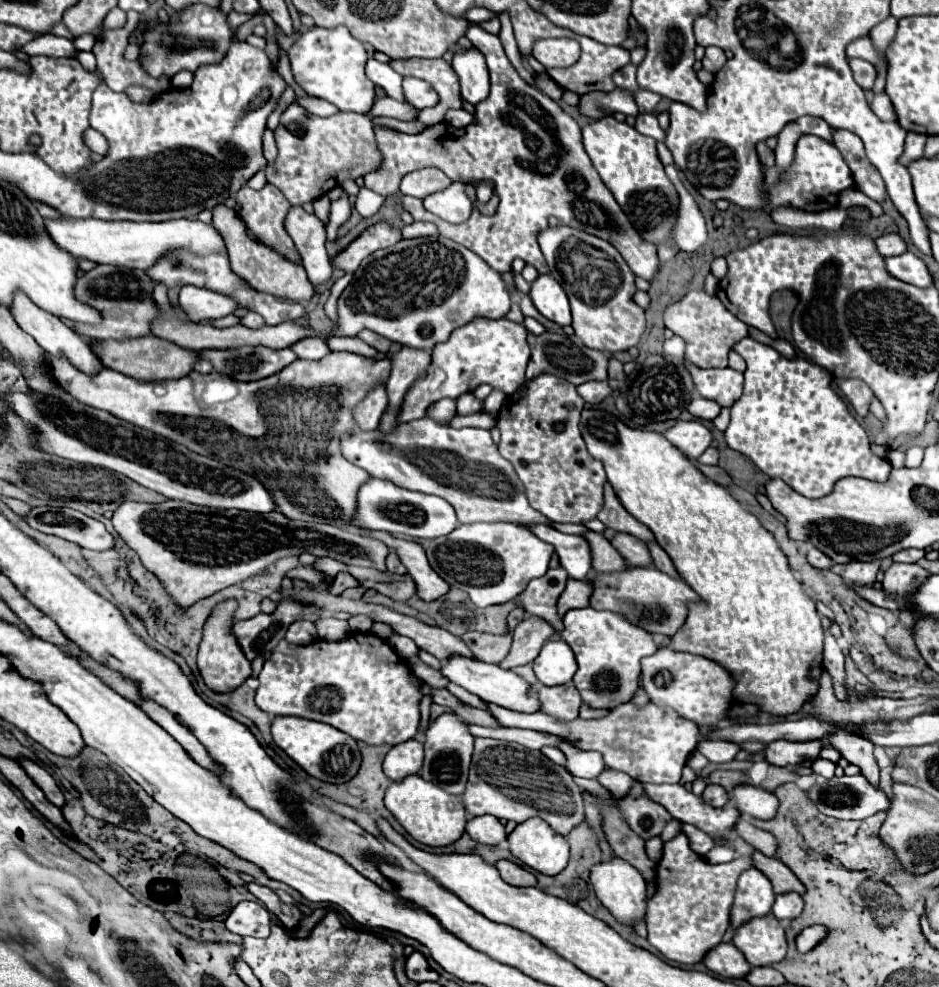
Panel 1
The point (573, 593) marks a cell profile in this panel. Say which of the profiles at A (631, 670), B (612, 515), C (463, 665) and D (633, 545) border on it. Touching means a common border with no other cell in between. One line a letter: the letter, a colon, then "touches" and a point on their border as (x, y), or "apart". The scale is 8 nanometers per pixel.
A: touches (574, 609)
B: apart
C: apart
D: apart

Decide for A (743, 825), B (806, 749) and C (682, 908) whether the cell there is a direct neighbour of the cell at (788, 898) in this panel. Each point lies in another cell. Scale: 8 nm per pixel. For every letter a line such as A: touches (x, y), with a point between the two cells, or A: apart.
A: apart
B: apart
C: apart

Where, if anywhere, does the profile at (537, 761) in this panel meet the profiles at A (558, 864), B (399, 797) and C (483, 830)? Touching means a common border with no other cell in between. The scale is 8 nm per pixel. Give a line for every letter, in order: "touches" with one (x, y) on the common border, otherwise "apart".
A: touches (546, 823)
B: touches (464, 807)
C: touches (485, 814)

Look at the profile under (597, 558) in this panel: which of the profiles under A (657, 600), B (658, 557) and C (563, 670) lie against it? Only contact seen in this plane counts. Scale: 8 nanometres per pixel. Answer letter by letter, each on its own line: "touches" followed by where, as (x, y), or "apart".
A: touches (609, 571)
B: apart
C: apart

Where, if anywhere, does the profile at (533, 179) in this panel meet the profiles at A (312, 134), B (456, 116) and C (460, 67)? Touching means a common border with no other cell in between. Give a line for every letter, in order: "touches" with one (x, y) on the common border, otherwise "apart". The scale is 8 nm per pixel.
A: touches (378, 151)
B: touches (467, 125)
C: touches (488, 72)

